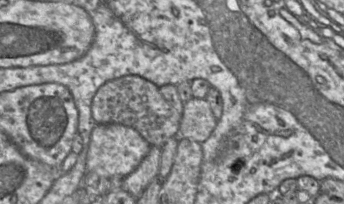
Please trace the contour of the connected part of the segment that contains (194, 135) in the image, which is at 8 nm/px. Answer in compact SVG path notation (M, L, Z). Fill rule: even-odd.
M193 97L184 103L179 136L202 143L209 138L216 124L217 119L208 101Z

